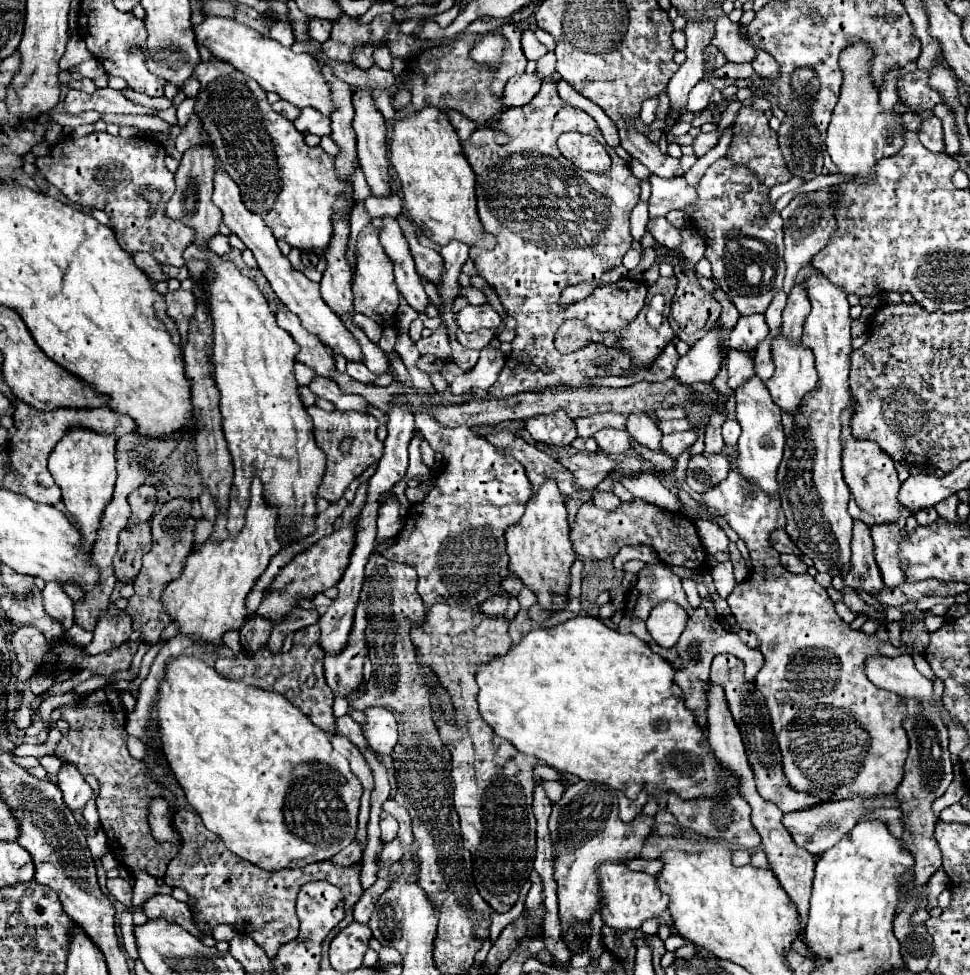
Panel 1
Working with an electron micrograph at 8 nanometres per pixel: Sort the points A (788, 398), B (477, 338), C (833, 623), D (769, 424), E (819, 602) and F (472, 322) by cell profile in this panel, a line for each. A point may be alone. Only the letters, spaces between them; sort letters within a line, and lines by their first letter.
A
B
C E
D
F

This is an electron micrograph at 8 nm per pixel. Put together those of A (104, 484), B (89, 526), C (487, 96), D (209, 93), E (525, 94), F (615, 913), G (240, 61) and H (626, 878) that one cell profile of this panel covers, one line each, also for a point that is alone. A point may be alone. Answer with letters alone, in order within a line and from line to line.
A B
C
D
E
F H
G

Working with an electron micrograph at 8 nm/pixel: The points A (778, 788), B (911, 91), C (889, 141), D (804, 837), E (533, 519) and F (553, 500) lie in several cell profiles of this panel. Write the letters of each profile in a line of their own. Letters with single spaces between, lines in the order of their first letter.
A
B
C
D
E F

